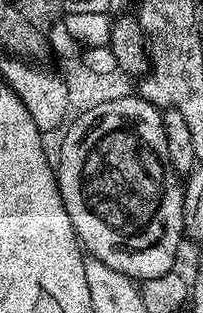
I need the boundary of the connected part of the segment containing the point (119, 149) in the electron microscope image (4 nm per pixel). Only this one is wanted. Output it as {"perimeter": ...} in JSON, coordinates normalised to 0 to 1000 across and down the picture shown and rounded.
{"perimeter":[[[645,304],[611,316],[552,316],[552,329],[493,329],[493,342],[453,342],[389,358],[365,390],[340,390],[320,415],[325,441],[286,476],[286,514],[276,502],[276,562],[286,607],[315,636],[315,661],[355,700],[355,725],[384,754],[384,780],[438,818],[493,827],[493,840],[552,853],[552,866],[591,866],[591,879],[631,879],[665,904],[695,904],[729,891],[768,891],[788,879],[842,869],[862,856],[857,831],[877,821],[877,792],[906,783],[897,738],[897,623],[906,613],[887,556],[842,527],[828,495],[828,444],[808,444],[808,393],[798,390],[803,351],[773,348],[749,329],[729,329],[695,304]]]}

